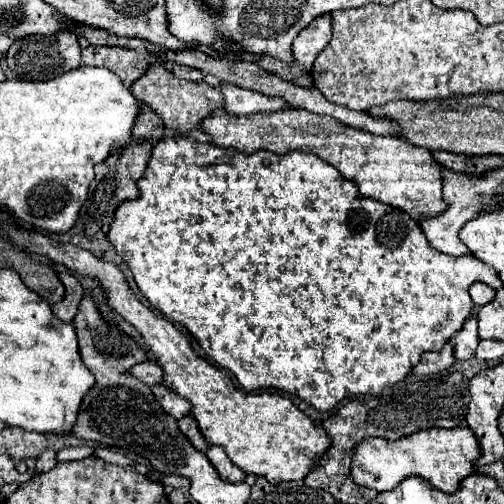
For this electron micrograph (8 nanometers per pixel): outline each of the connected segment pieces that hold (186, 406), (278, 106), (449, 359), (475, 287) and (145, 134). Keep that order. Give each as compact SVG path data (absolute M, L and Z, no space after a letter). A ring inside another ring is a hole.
M164 384L152 386L152 394L156 396L156 400L164 408L164 412L168 412L170 416L174 416L176 420L180 420L180 416L186 416L190 412L190 402L184 400L184 398L180 398L176 392L168 390Z
M206 74L204 80L218 88L218 92L224 96L224 106L222 112L228 116L254 116L254 114L272 114L272 112L282 112L290 108L284 98L280 96L266 96L262 92L252 92L246 88L240 88L236 84L222 82L220 78Z
M448 342L442 352L426 352L420 362L416 364L416 368L412 368L412 372L416 376L428 376L428 374L436 374L436 372L444 372L454 364L454 356L452 356L452 344Z
M476 282L476 284L472 284L472 288L470 288L470 298L472 298L472 302L480 308L480 306L484 306L484 304L488 304L492 298L494 298L494 288L490 288L488 284L482 284L482 282Z
M144 108L134 124L132 134L136 136L136 140L154 140L156 142L164 136L164 122L160 120L160 116L156 112L152 112L152 108Z

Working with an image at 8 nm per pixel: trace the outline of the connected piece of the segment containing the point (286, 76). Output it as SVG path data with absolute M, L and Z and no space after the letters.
M324 14L316 20L312 20L312 24L308 24L294 40L292 44L292 54L294 54L294 62L292 64L284 64L282 60L276 60L272 56L258 56L256 64L260 68L264 68L270 74L280 76L282 80L296 80L300 76L308 76L312 70L312 62L314 58L320 54L320 50L324 50L328 46L332 38L332 26L330 26L330 14Z

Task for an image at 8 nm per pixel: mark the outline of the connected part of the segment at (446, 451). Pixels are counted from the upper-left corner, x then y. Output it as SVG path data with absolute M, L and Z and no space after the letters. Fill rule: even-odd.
M468 426L464 428L428 428L424 432L416 432L412 436L402 436L400 440L384 440L378 436L364 438L352 454L350 476L356 484L364 488L374 488L378 492L392 490L404 478L420 476L430 486L442 492L454 492L468 474L474 472L474 460L480 458L478 440Z

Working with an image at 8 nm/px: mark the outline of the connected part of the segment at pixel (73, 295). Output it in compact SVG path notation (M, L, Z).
M62 272L62 274L60 274L60 282L64 284L66 294L64 294L64 298L62 298L58 304L52 304L52 312L54 312L54 316L56 316L58 320L72 324L84 292L82 292L80 282L78 282L70 272Z

